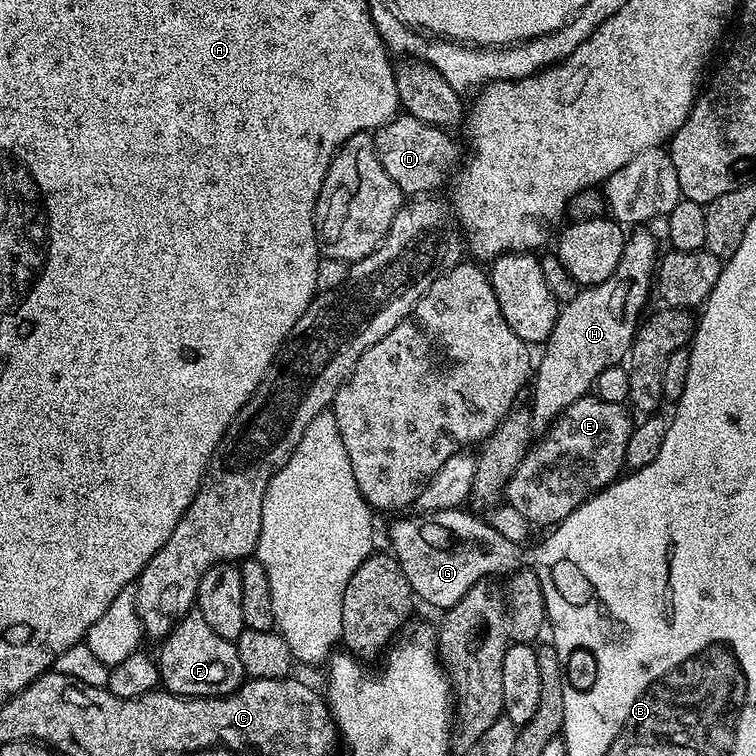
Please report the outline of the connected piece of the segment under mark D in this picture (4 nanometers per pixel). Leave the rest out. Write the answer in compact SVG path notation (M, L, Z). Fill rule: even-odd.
M398 114L375 129L372 141L378 162L382 164L382 170L390 174L390 182L394 182L405 197L416 198L421 194L435 193L432 191L443 184L445 187L446 181L457 171L462 152L460 156L459 146L447 134L443 127L427 124L407 114Z

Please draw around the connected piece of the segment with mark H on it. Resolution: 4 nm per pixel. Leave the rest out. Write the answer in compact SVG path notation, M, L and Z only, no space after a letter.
M636 230L627 237L622 250L622 258L618 258L618 266L606 282L589 284L581 287L574 299L563 305L557 311L554 330L544 341L542 351L538 356L538 363L534 368L534 375L530 380L530 392L532 388L532 413L533 433L543 434L548 431L550 425L556 421L564 411L574 402L578 402L584 396L589 395L596 387L598 374L607 368L615 368L627 357L631 350L632 340L636 336L638 323L642 315L640 311L648 304L648 291L654 288L654 271L658 266L658 251L656 252L656 240L648 230Z

